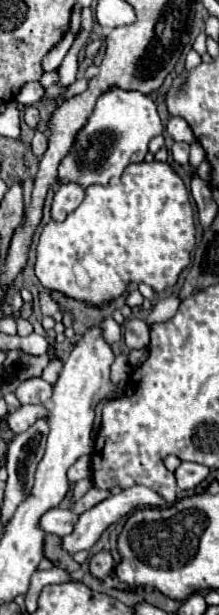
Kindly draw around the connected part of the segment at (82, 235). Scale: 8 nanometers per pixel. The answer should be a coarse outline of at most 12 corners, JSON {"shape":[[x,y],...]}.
{"shape":[[167,161],[89,187],[39,235],[45,289],[101,309],[191,263]]}

